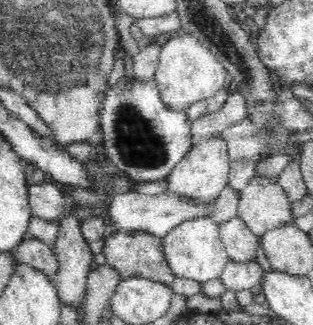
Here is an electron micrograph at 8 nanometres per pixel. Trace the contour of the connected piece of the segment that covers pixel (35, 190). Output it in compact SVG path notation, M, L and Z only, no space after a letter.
M42 180L29 185L28 199L31 214L46 221L60 219L61 213L70 205L59 184L45 183Z

